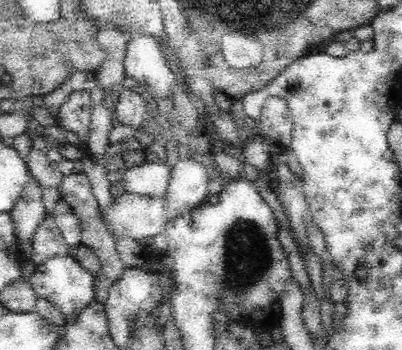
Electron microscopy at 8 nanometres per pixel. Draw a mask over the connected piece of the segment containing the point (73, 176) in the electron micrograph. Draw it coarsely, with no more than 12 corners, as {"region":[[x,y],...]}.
{"region":[[72,172],[57,187],[80,221],[82,245],[105,277],[125,268],[88,177]]}

